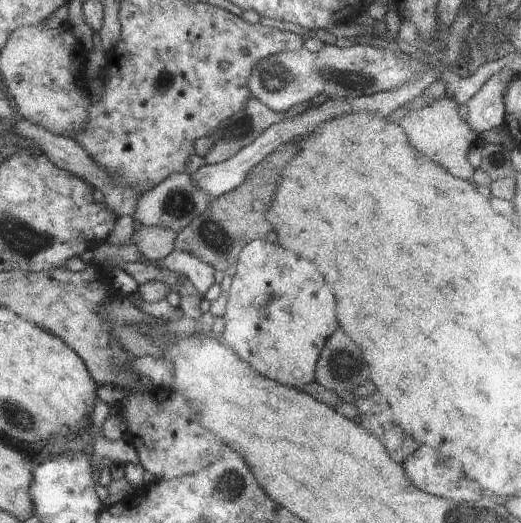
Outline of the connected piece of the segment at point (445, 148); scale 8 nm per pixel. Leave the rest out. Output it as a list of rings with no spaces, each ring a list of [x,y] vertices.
[[[444,97],[434,100],[424,108],[409,110],[397,122],[409,136],[410,144],[413,144],[421,154],[424,154],[429,160],[441,164],[449,174],[469,180],[475,168],[467,160],[467,154],[469,149],[478,142],[478,133],[472,131],[465,120],[456,113],[456,105],[457,102],[451,97]]]

